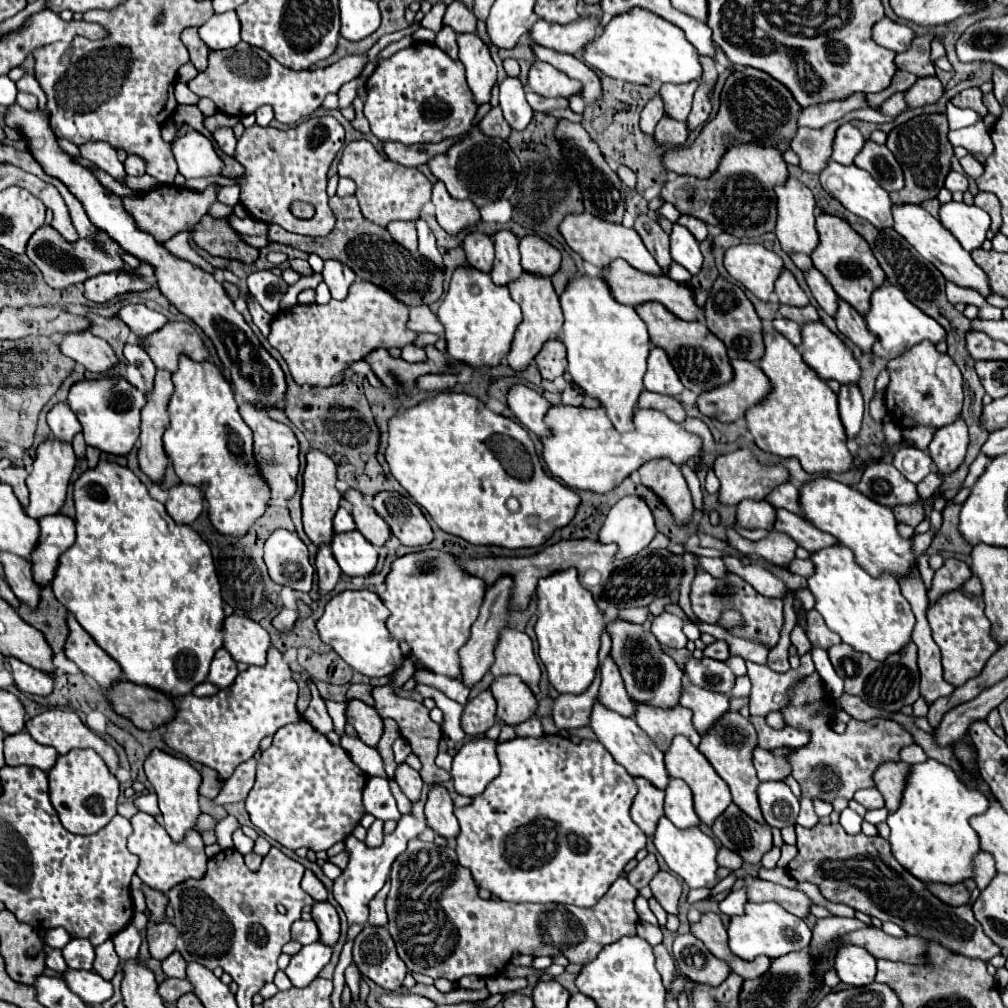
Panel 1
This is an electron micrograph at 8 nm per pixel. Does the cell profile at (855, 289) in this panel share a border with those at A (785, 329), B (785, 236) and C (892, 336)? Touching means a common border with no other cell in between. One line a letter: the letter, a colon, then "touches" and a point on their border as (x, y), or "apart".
A: apart
B: touches (817, 233)
C: touches (872, 295)

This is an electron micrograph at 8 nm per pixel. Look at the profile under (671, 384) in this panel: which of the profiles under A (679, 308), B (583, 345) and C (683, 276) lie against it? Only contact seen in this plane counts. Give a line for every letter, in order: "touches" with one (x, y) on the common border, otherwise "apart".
A: apart
B: touches (646, 367)
C: apart

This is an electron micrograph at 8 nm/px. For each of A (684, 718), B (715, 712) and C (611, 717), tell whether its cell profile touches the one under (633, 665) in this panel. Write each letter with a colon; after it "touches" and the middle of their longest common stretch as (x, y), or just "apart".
A: touches (657, 706)
B: touches (681, 694)
C: apart

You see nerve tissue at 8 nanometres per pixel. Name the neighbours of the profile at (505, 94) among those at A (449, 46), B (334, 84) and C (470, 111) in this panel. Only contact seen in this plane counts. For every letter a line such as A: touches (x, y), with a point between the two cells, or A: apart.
A: apart
B: apart
C: apart

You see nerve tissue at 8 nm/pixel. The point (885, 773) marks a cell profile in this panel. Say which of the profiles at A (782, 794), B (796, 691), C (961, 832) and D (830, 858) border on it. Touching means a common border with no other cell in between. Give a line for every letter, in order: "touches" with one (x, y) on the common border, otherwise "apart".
A: apart
B: touches (878, 765)
C: touches (902, 790)
D: apart

